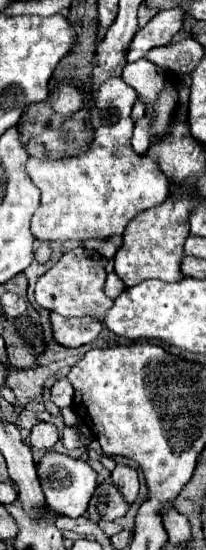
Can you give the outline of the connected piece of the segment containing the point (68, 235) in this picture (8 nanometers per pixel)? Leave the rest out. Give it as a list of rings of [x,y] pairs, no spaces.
[[[110,77],[100,85],[98,99],[90,109],[90,125],[94,127],[94,141],[86,153],[76,157],[62,157],[54,161],[28,157],[26,173],[42,193],[42,203],[34,213],[32,227],[30,227],[34,239],[54,243],[54,241],[68,241],[68,239],[82,241],[82,239],[122,237],[126,225],[138,213],[154,205],[160,205],[168,197],[168,179],[160,171],[160,165],[148,155],[138,155],[130,143],[134,131],[134,121],[130,117],[130,111],[136,97],[138,93],[130,85],[126,85],[122,77]]]

